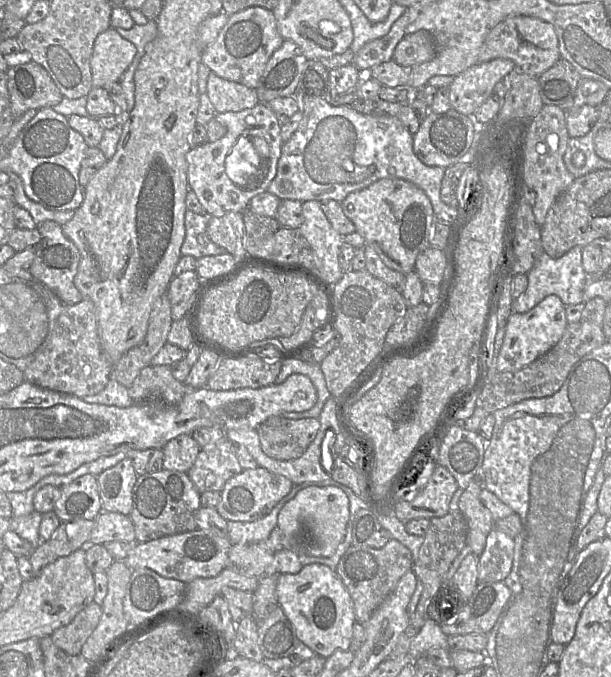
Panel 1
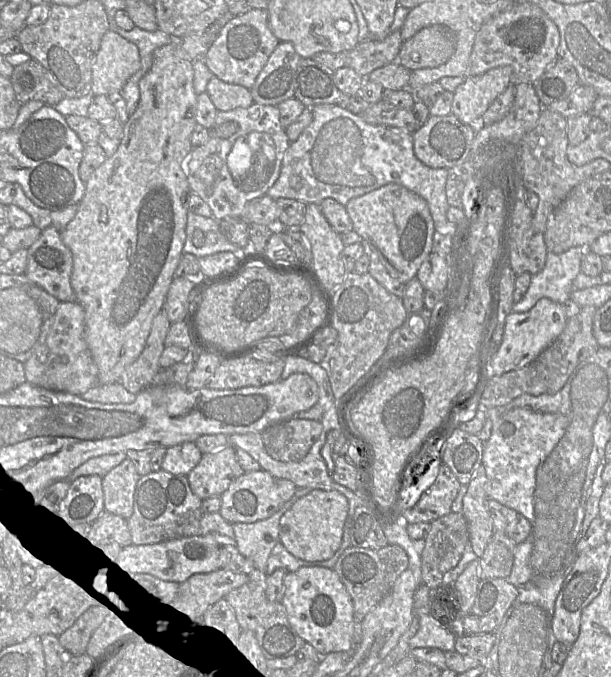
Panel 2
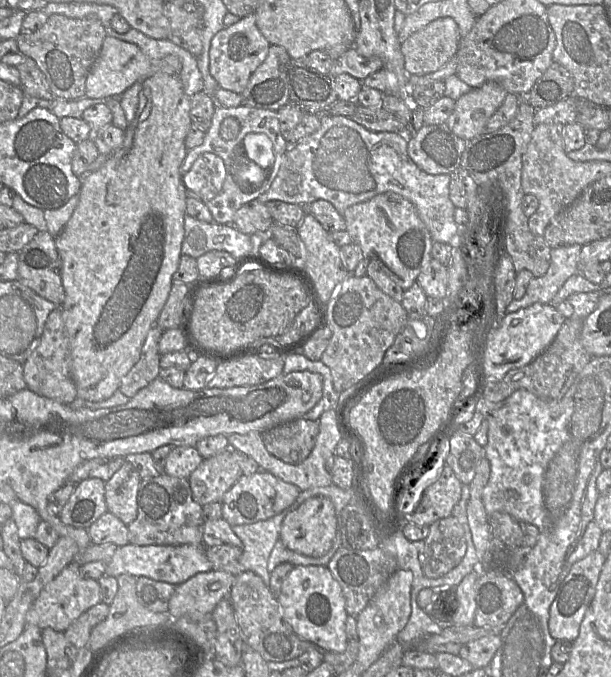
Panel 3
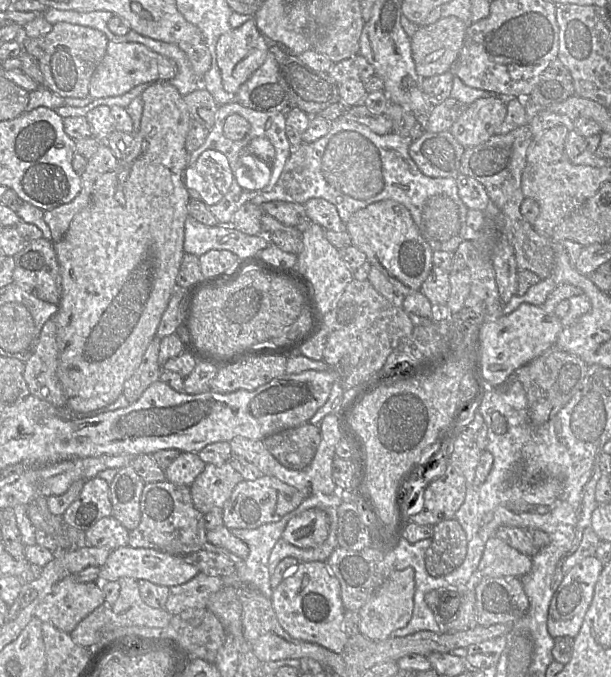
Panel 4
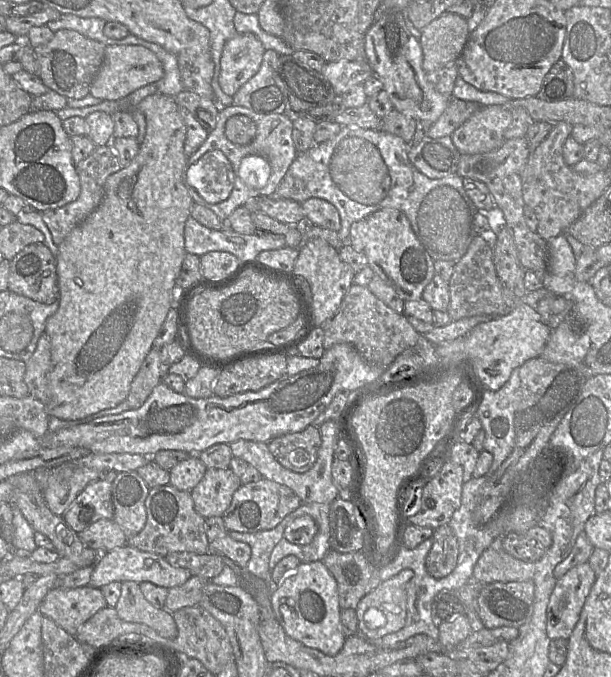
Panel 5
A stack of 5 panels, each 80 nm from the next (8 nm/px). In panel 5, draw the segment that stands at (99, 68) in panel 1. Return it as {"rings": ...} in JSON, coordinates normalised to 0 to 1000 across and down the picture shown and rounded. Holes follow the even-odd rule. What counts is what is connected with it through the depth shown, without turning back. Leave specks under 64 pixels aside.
{"rings":[[[175,66],[146,139],[165,148],[195,148],[234,127],[260,120],[267,112],[265,93],[245,72],[227,66]]]}

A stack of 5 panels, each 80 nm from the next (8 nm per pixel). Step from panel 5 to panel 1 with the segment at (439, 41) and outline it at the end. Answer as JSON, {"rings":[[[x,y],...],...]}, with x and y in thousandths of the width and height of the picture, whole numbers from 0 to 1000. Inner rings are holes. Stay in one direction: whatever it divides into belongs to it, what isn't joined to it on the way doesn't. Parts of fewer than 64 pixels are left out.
{"rings":[[[699,44],[663,50],[646,69],[643,89],[658,97],[679,97],[714,83],[709,53]]]}

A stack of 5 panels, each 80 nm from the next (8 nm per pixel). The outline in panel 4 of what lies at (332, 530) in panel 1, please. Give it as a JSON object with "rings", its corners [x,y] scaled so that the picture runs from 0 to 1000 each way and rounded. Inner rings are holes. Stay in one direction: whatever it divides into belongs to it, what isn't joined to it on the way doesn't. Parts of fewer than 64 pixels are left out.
{"rings":[[[511,750],[478,765],[470,773],[462,795],[488,809],[509,811],[529,804],[538,784],[535,758],[522,750]]]}

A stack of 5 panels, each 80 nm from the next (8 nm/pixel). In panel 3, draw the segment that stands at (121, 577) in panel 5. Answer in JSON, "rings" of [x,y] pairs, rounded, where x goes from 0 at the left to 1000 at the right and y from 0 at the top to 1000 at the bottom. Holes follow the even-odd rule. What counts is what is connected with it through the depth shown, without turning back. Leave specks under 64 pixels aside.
{"rings":[[[208,804],[193,808],[182,827],[173,833],[172,849],[193,852],[211,848],[223,854],[241,852],[254,858],[293,864],[329,845],[347,842],[347,833],[336,820],[336,806],[318,805],[242,805]]]}

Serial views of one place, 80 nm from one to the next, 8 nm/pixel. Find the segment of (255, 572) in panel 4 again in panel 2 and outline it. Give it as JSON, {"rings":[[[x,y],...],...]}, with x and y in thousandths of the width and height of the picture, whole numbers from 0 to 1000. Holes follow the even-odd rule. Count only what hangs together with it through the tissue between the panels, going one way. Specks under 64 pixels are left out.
{"rings":[[[463,749],[432,768],[416,773],[378,773],[390,814],[424,843],[435,845],[445,811],[458,801],[458,767],[466,758]]]}

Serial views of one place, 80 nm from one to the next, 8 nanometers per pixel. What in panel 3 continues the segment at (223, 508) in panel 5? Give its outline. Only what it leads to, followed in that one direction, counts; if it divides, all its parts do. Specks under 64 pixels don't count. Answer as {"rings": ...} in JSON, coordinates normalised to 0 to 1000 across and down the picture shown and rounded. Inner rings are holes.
{"rings":[[[380,663],[332,678],[308,706],[318,740],[329,747],[362,742],[368,728],[396,702],[393,688],[381,677]]]}

